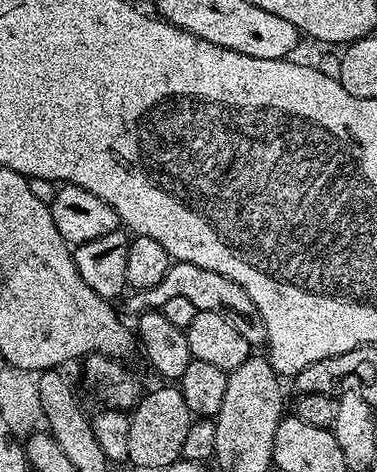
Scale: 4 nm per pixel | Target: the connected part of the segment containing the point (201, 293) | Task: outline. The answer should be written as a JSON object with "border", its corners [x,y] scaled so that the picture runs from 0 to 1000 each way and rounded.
{"border":[[[454,555],[446,578],[435,578],[430,593],[416,604],[403,604],[403,612],[337,623],[334,650],[347,659],[347,669],[363,672],[382,659],[427,655],[456,629],[491,629],[499,638],[509,638],[509,646],[520,646],[525,659],[584,663],[584,672],[594,672],[594,680],[605,680],[605,689],[623,693],[668,731],[708,725],[706,691],[679,646],[668,646],[668,629],[658,629],[658,621],[647,621],[647,612],[626,604],[626,595],[584,587],[584,578],[531,570],[531,561]]]}

